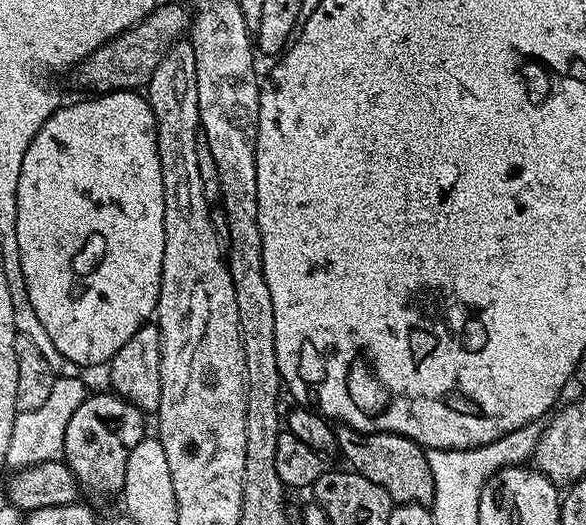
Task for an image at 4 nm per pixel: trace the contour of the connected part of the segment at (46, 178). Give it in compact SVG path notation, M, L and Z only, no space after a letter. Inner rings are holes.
M111 90L109 94L96 94L85 98L88 98L85 102L76 102L73 106L61 105L60 109L55 110L50 116L50 120L46 120L46 124L42 124L42 128L38 128L38 136L34 136L34 140L30 140L30 148L26 148L26 156L22 156L22 172L18 176L18 256L22 260L22 276L26 276L26 292L30 292L30 304L34 304L34 312L38 312L38 320L42 320L42 328L46 328L50 340L54 340L54 348L58 348L58 352L62 352L62 356L66 356L81 368L100 365L100 367L103 367L111 362L114 352L118 352L118 348L122 348L122 344L126 344L126 340L130 340L130 336L134 336L134 332L138 332L138 328L145 325L155 315L156 301L160 295L160 281L162 280L162 256L166 244L166 236L164 235L164 189L162 188L162 168L158 156L156 117L150 108L147 97L143 93L134 90Z

